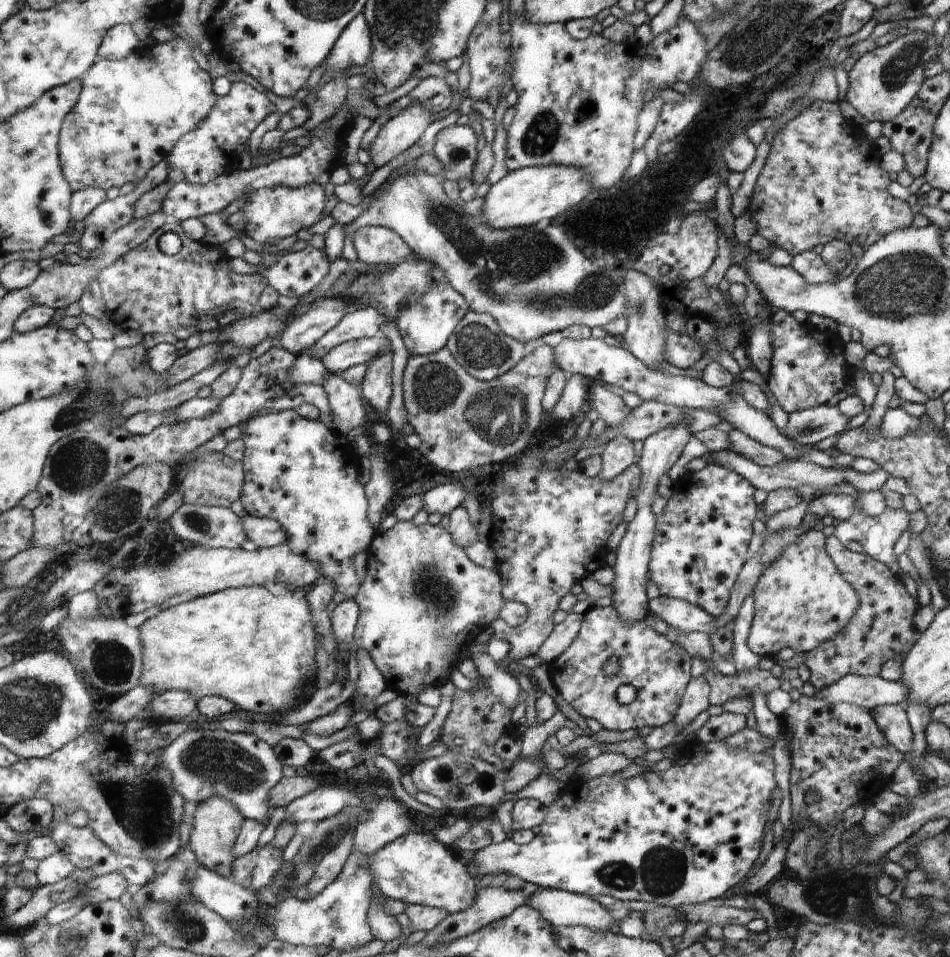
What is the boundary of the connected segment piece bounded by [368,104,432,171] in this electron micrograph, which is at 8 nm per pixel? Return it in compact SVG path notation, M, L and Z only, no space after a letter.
M411 104L381 126L370 144L369 170L380 168L402 154L420 140L426 127L432 123L432 112L422 104Z

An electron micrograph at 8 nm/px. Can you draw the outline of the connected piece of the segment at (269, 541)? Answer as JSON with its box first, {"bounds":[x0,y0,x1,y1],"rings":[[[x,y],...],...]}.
{"bounds":[244,515,288,549],"rings":[[[246,515],[244,516],[244,528],[248,532],[248,540],[256,543],[260,549],[288,542],[288,536],[280,522],[271,518]]]}

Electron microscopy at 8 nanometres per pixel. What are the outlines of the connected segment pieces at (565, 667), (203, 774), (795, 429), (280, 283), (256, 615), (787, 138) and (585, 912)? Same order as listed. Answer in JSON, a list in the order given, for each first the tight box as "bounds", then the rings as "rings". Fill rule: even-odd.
[{"bounds":[548,605,692,730],"rings":[[[593,605],[584,613],[584,618],[578,631],[578,636],[568,645],[568,648],[557,656],[548,666],[549,675],[554,688],[560,698],[563,698],[580,716],[594,718],[606,730],[634,730],[643,727],[662,727],[672,722],[682,704],[689,682],[692,682],[692,654],[686,652],[678,643],[673,643],[666,635],[658,634],[650,628],[644,619],[626,624],[616,614],[616,610],[609,607],[595,607]],[[610,658],[618,658],[620,672],[614,676],[604,674],[604,664]],[[622,684],[631,684],[636,688],[637,698],[630,704],[620,704],[616,690]]]},{"bounds":[157,724,284,822],"rings":[[[213,724],[192,725],[161,752],[157,764],[172,772],[174,786],[186,802],[194,801],[199,805],[212,800],[214,796],[222,796],[232,800],[244,814],[244,818],[252,818],[256,822],[268,820],[271,790],[284,777],[283,763],[280,762],[275,749],[254,733],[232,733],[224,729],[215,729]]]},{"bounds":[784,406,849,446],"rings":[[[815,406],[790,413],[784,434],[796,443],[814,446],[828,436],[844,432],[849,420],[837,406]]]},{"bounds":[267,243,330,298],"rings":[[[308,243],[307,246],[300,251],[286,252],[286,254],[282,254],[280,258],[276,258],[274,264],[267,267],[267,281],[280,296],[288,296],[290,298],[304,297],[328,274],[330,263],[326,247],[318,250]]]},{"bounds":[139,587,316,716],"rings":[[[232,587],[161,609],[139,629],[144,642],[144,674],[140,686],[154,686],[158,694],[183,690],[192,692],[199,701],[207,696],[221,696],[234,702],[238,709],[274,716],[296,706],[316,676],[312,614],[305,593],[293,588],[283,596],[274,596],[265,587]]]},{"bounds":[745,100,914,257],"rings":[[[815,100],[774,136],[745,213],[756,222],[756,233],[793,257],[835,239],[848,244],[859,241],[867,249],[894,230],[912,225],[914,214],[910,205],[890,196],[890,183],[889,172],[881,166],[880,150],[874,141],[848,122],[848,114],[840,110],[837,102]]]},{"bounds":[526,887,618,930],"rings":[[[537,887],[528,896],[526,906],[542,913],[553,926],[582,926],[592,930],[609,930],[618,921],[592,897],[578,893]]]}]

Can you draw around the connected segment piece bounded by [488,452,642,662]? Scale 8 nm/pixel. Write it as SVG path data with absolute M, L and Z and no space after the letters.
M526 452L508 468L502 480L502 490L496 494L492 502L492 523L489 545L494 549L496 570L502 579L504 600L522 602L528 610L527 618L517 627L511 627L502 618L498 617L492 622L494 639L506 640L510 644L507 653L513 662L534 656L544 641L554 632L554 620L552 614L558 610L558 602L564 594L572 590L580 578L590 572L596 572L602 567L602 548L610 536L610 532L616 528L616 524L624 518L624 506L630 496L637 498L640 488L640 466L632 464L616 476L616 480L606 482L600 480L598 475L588 478L579 468L566 470L561 468L548 470L544 468L544 457Z

